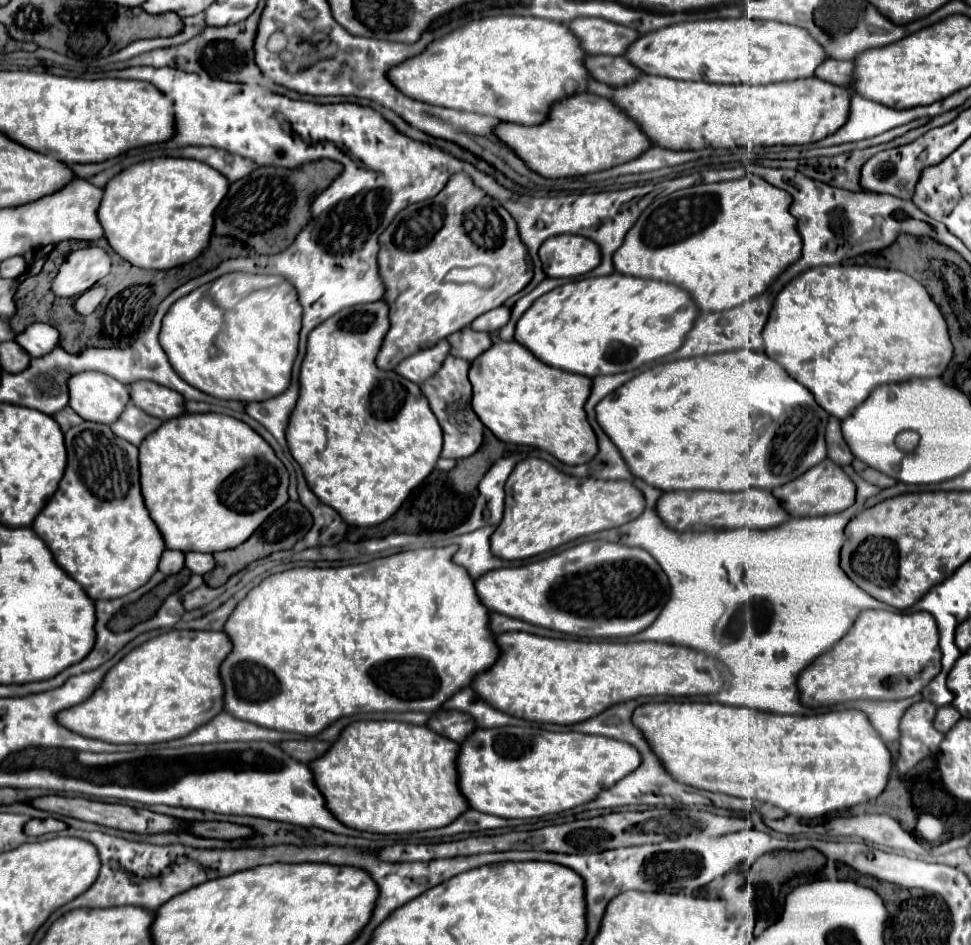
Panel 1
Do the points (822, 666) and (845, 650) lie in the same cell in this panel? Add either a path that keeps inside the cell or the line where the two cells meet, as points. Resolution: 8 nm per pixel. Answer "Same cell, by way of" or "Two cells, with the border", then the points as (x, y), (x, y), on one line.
Same cell, by way of (832, 654)

